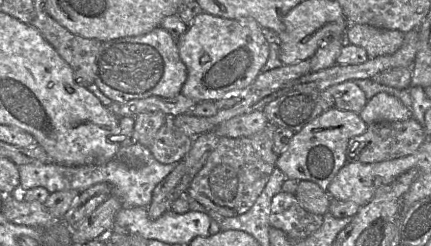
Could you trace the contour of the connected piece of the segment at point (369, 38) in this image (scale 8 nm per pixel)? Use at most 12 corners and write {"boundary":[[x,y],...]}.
{"boundary":[[350,24],[345,42],[369,58],[392,55],[405,39],[398,30]]}

